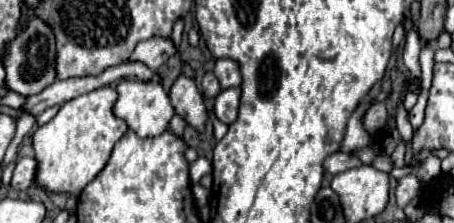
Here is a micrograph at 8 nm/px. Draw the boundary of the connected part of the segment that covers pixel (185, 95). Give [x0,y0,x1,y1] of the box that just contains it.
[171,76,207,132]

